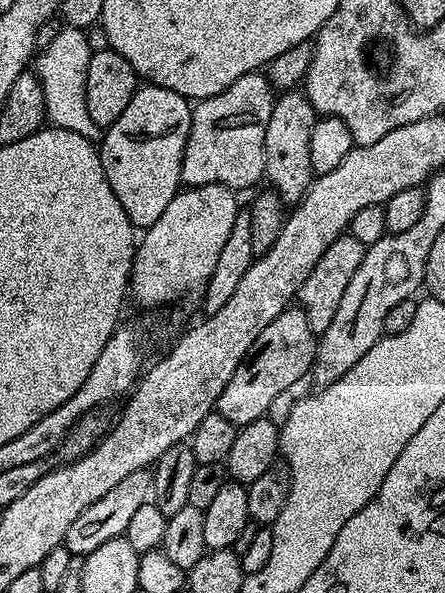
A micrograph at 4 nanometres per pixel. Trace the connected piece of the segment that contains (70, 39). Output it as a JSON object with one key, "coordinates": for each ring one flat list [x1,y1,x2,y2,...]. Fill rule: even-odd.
{"coordinates":[[63,26,50,45,41,48,34,65,36,74,44,89,47,122,54,127,80,133,84,138,96,141,101,138,102,129,92,121,87,107,88,62,93,55,93,46,81,27]]}

